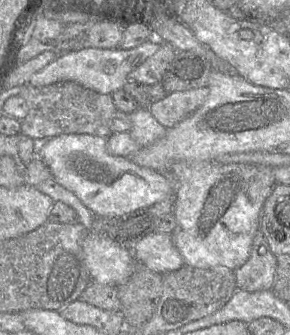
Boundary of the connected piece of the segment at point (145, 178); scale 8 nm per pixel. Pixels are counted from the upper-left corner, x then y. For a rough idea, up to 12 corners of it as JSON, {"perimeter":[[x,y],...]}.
{"perimeter":[[106,138],[39,143],[53,179],[95,216],[175,195],[171,176],[108,153]]}

